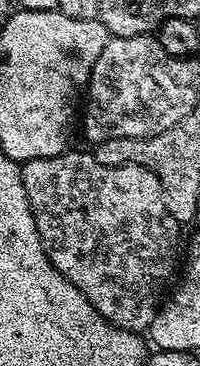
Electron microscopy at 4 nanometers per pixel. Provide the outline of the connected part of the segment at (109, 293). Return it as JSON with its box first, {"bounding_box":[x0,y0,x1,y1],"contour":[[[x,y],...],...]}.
{"bounding_box":[21,149,183,332],"contour":[[[66,149],[65,153],[59,156],[31,160],[21,166],[23,188],[27,192],[27,200],[35,220],[35,228],[39,232],[43,248],[47,252],[53,267],[65,277],[67,282],[73,285],[74,290],[78,290],[81,296],[97,309],[98,314],[104,316],[106,322],[109,322],[119,330],[130,332],[137,332],[136,330],[141,330],[141,332],[148,331],[151,320],[155,320],[157,311],[162,305],[163,295],[166,293],[165,285],[168,284],[169,277],[173,274],[173,269],[175,269],[175,274],[179,266],[179,258],[177,262],[177,249],[180,246],[182,249],[183,246],[183,238],[181,242],[182,227],[173,219],[171,212],[167,212],[167,204],[163,196],[163,184],[159,184],[159,176],[155,176],[155,172],[151,172],[142,166],[108,166],[107,164],[99,164],[99,160],[95,160],[92,153],[85,151],[84,154],[81,150],[73,149]]]}

